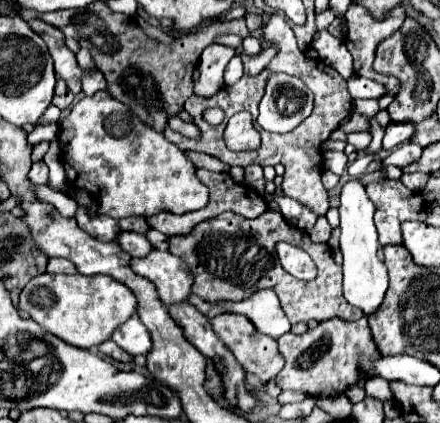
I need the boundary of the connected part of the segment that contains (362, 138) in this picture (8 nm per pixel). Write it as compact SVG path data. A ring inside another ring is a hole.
M353 132L347 136L347 142L351 142L357 150L365 150L371 142L371 134L369 132Z

